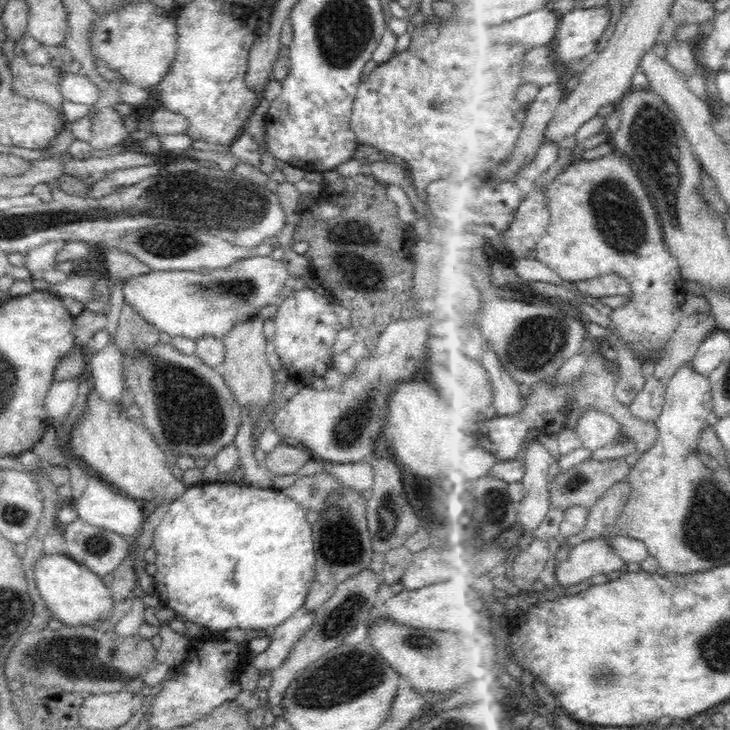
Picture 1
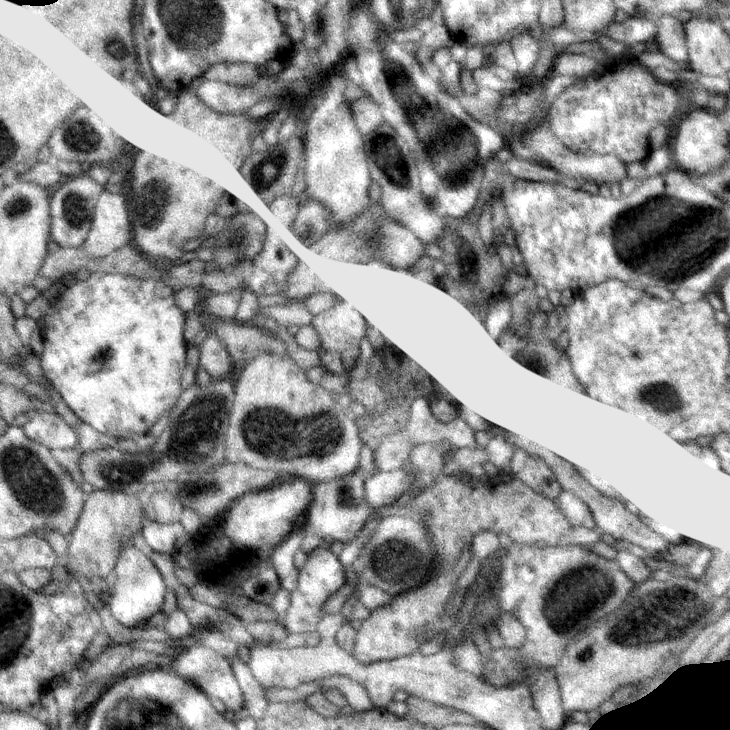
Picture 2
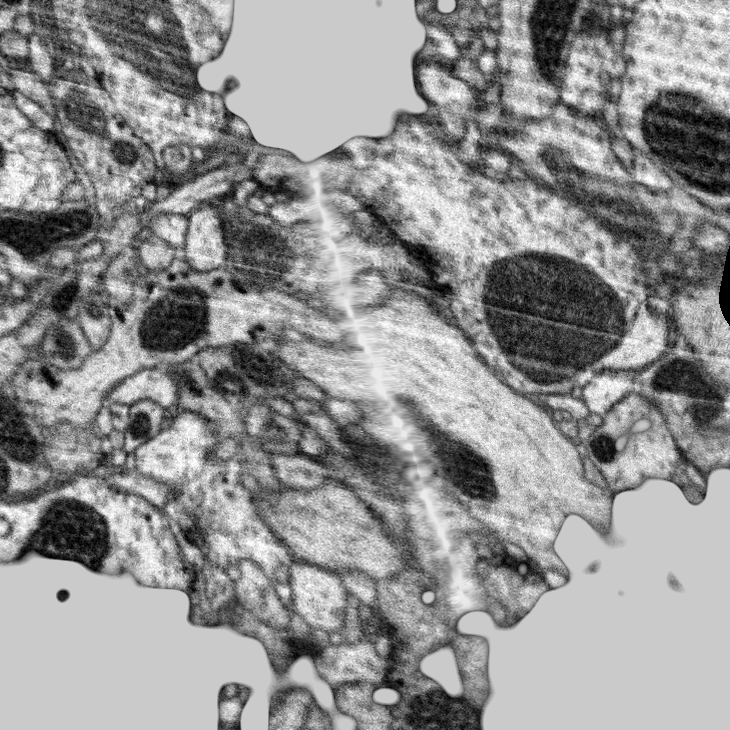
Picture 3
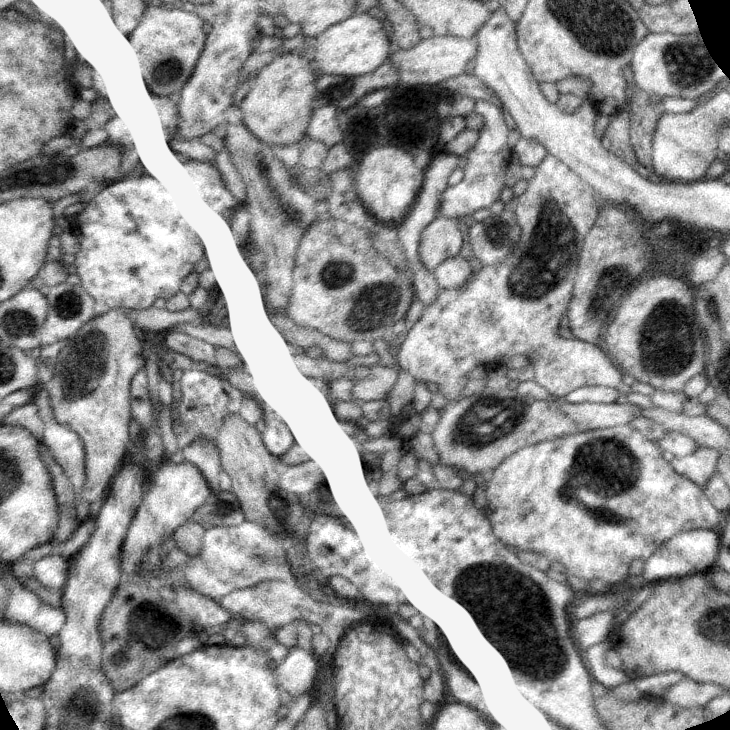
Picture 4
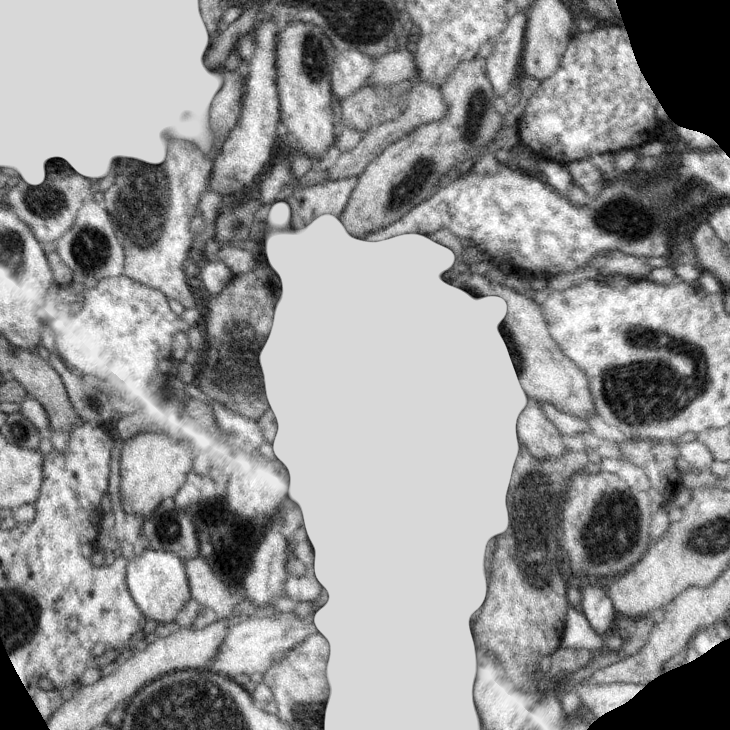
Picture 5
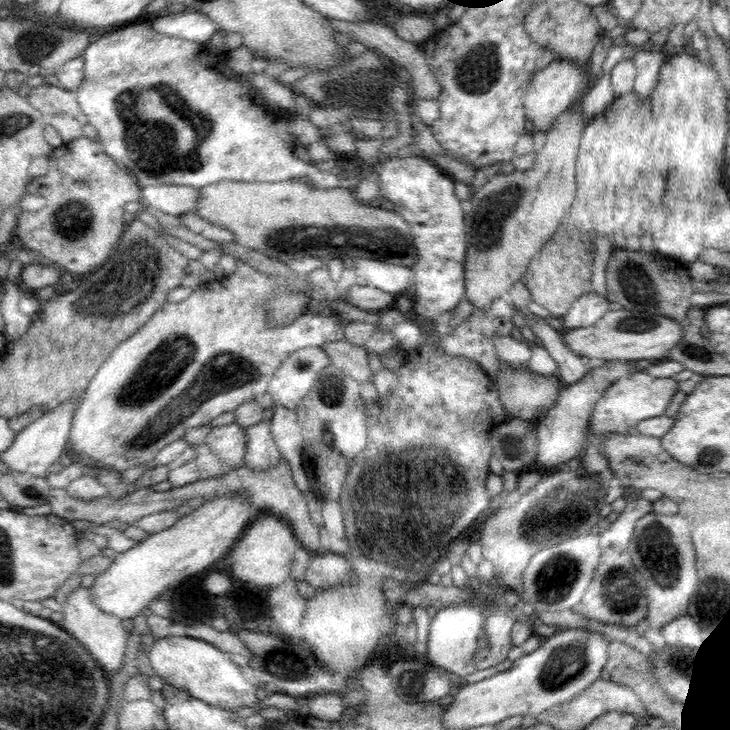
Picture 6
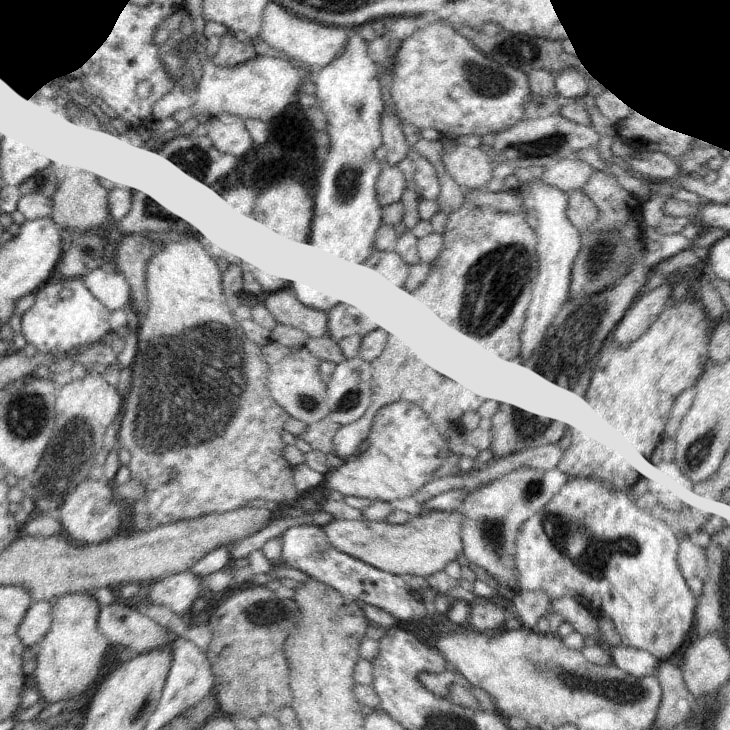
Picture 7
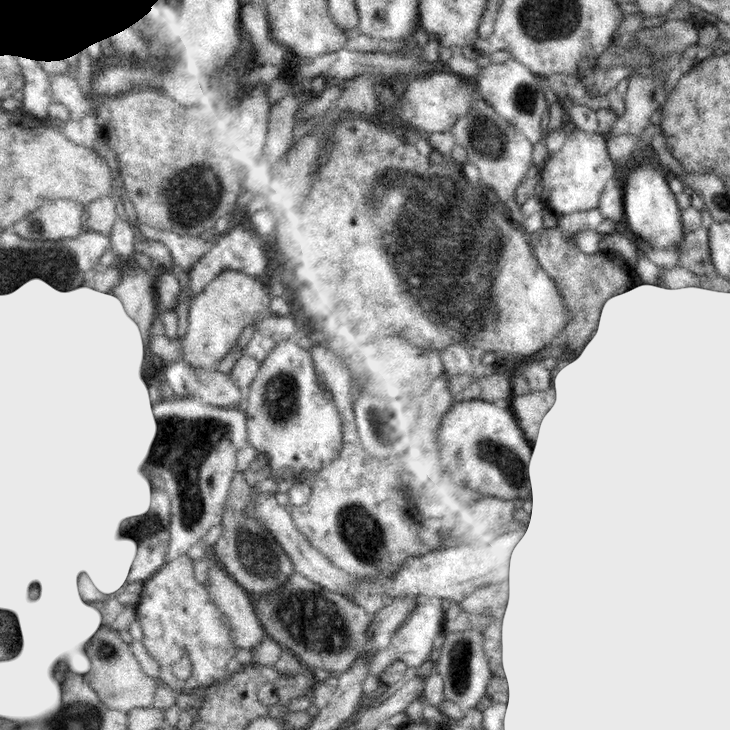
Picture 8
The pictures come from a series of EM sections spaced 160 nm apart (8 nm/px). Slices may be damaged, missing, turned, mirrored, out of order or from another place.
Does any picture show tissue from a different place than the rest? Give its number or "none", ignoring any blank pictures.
3

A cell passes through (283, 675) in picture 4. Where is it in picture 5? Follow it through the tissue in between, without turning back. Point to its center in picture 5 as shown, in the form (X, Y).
(506, 47)

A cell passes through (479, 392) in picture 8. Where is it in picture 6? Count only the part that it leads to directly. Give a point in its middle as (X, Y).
(261, 452)

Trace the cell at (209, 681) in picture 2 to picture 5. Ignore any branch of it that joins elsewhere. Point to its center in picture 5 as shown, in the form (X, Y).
(89, 708)

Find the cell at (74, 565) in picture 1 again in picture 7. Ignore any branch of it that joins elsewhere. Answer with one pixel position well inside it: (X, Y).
(23, 260)

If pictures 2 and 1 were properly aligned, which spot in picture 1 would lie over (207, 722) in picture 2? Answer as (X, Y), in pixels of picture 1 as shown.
(618, 595)

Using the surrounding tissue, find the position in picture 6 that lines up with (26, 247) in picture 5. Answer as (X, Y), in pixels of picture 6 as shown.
(583, 631)

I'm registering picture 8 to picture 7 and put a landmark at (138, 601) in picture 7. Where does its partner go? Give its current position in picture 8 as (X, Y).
(303, 99)

